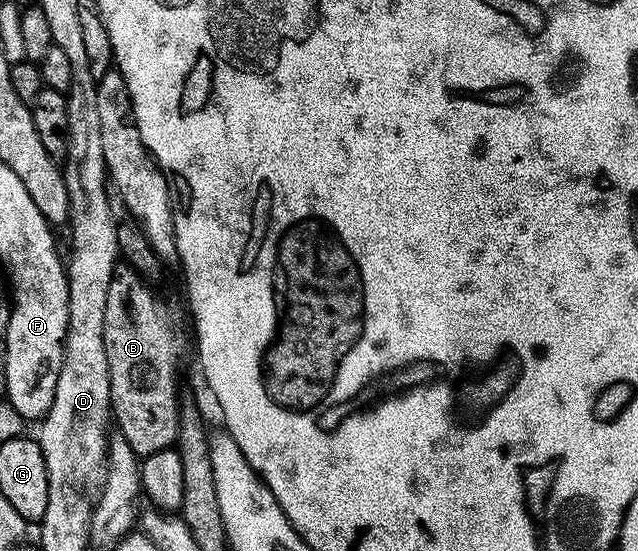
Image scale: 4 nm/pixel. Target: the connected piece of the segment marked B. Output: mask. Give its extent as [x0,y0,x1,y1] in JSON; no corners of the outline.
[104,268,184,456]

